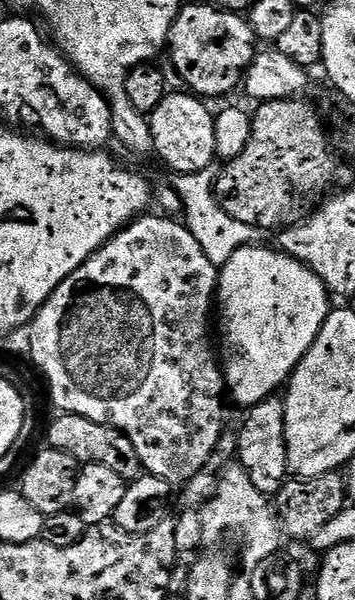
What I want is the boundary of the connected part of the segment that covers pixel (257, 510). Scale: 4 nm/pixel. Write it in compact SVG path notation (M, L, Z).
M232 465L223 475L220 474L214 494L200 510L204 544L217 543L225 534L236 532L244 540L243 555L249 565L278 554L282 548L280 545L281 541L283 542L283 533L268 503L268 498L254 489L242 467Z

